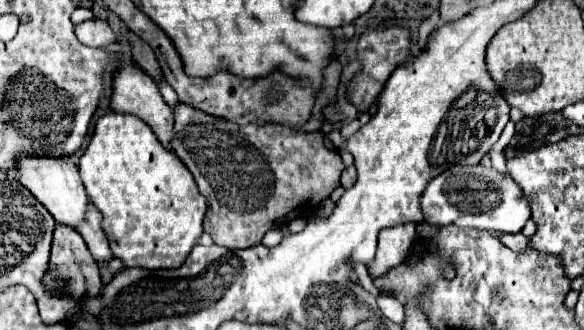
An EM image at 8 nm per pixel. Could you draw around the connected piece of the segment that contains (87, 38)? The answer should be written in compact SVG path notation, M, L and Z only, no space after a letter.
M97 17L89 19L89 21L83 21L83 23L77 23L75 25L75 35L87 47L103 49L103 47L115 43L115 33L111 31L109 23L103 21L103 19L97 19Z

